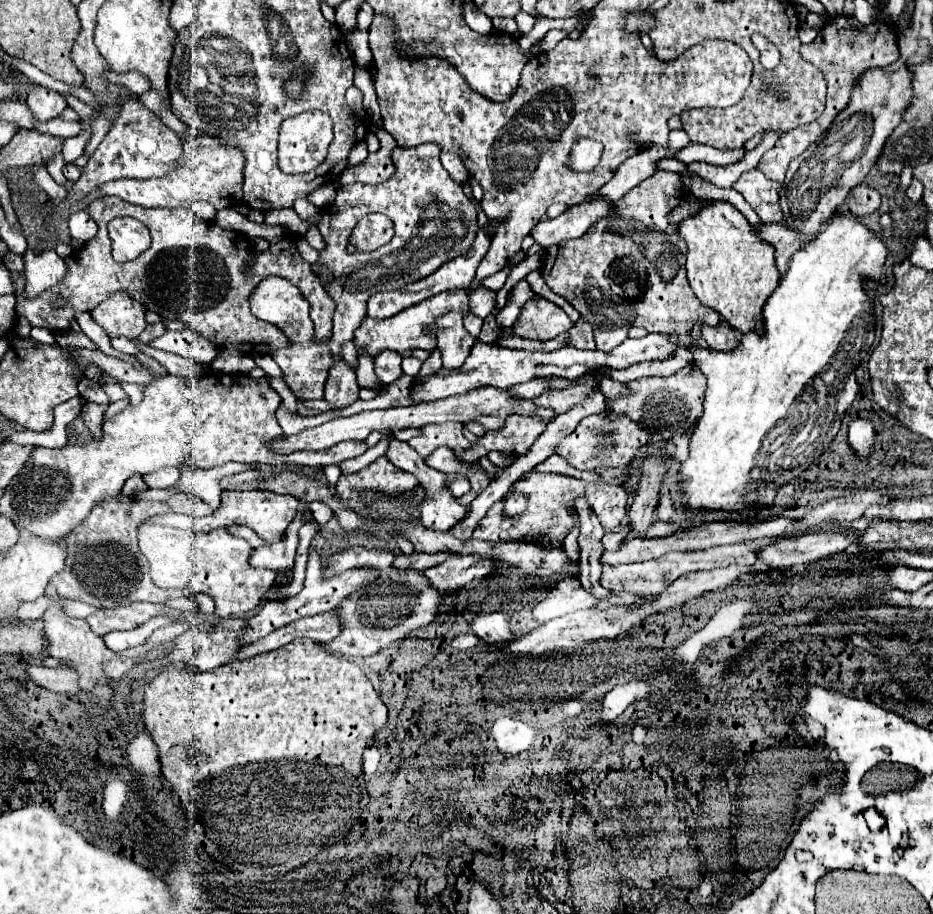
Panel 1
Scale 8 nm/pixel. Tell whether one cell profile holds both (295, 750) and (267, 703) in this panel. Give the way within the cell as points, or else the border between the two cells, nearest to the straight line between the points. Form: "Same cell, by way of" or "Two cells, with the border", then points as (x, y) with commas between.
Same cell, by way of (297, 724)

